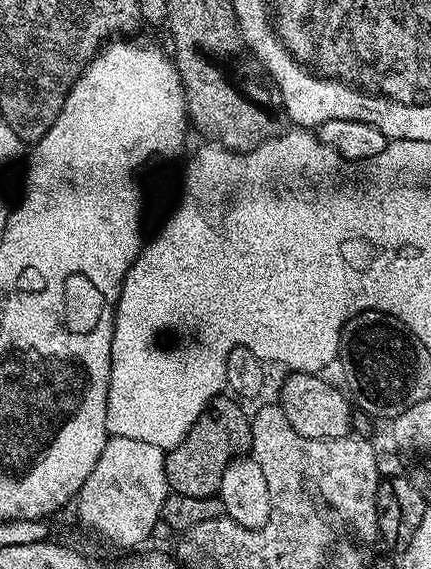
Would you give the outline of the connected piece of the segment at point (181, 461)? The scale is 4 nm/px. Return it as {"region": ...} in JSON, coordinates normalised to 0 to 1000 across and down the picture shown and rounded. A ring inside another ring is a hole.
{"region":[[[541,694],[503,696],[455,735],[406,787],[385,794],[385,845],[397,865],[443,875],[494,872],[520,840],[520,826],[580,784],[580,731]]]}

